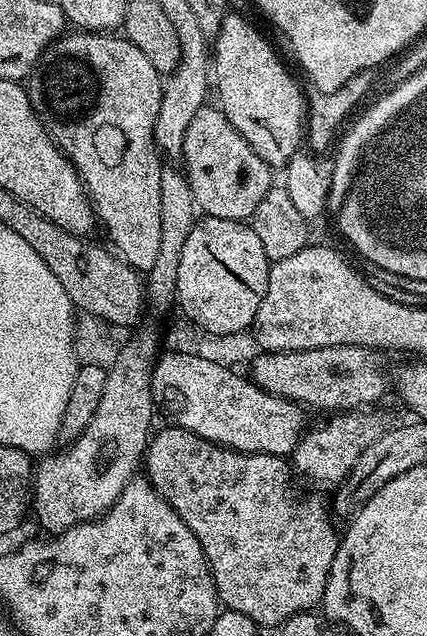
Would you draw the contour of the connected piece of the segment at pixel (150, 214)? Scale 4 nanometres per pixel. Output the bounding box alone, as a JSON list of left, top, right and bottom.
[26,29,164,272]

